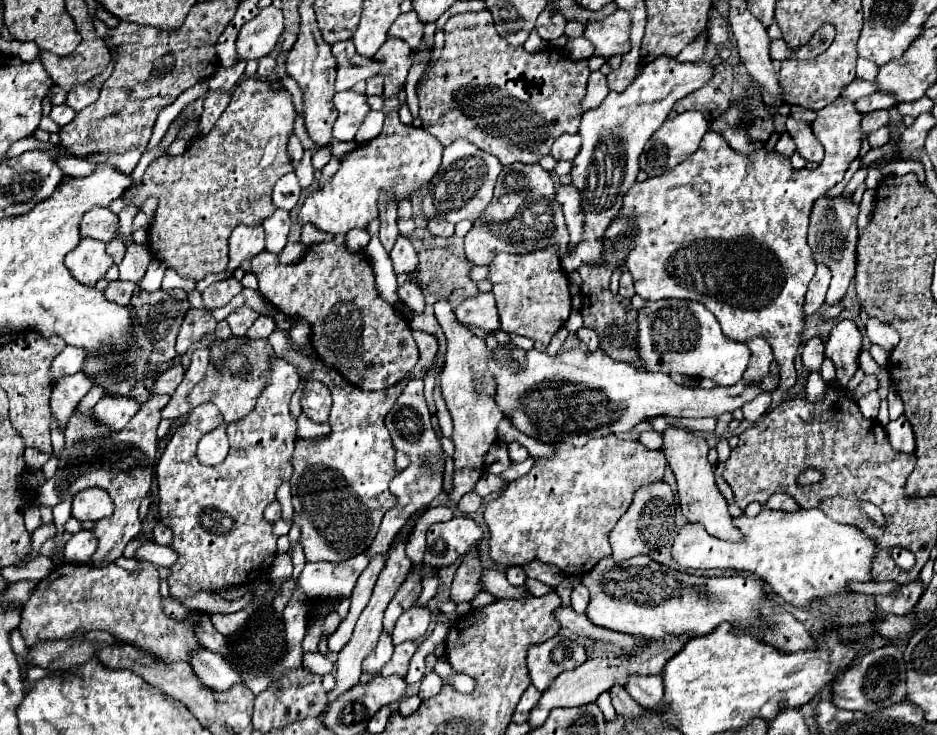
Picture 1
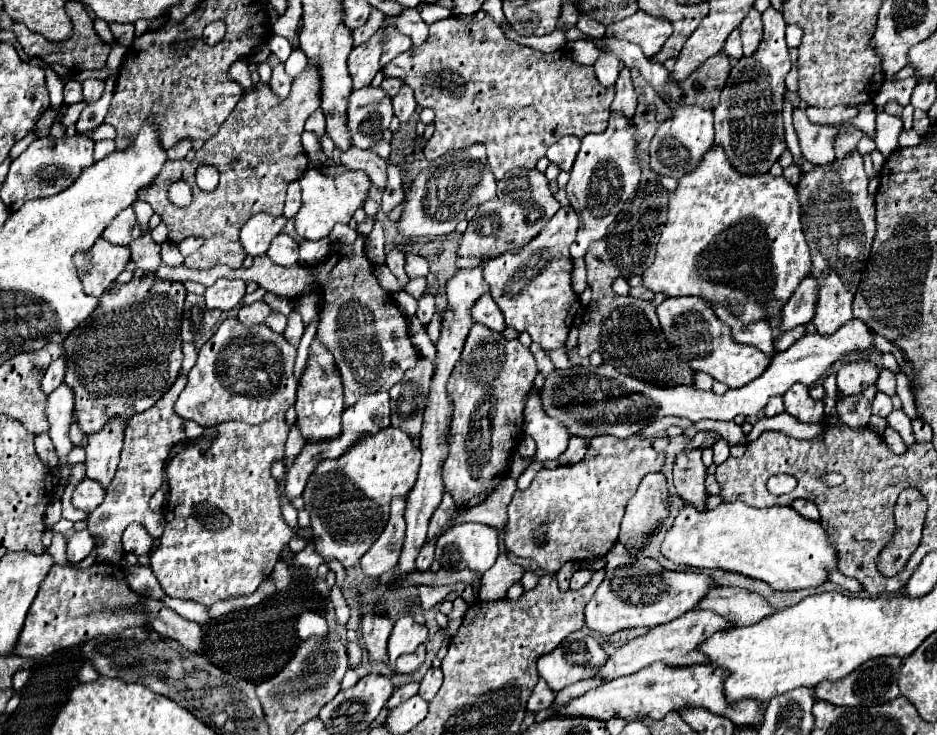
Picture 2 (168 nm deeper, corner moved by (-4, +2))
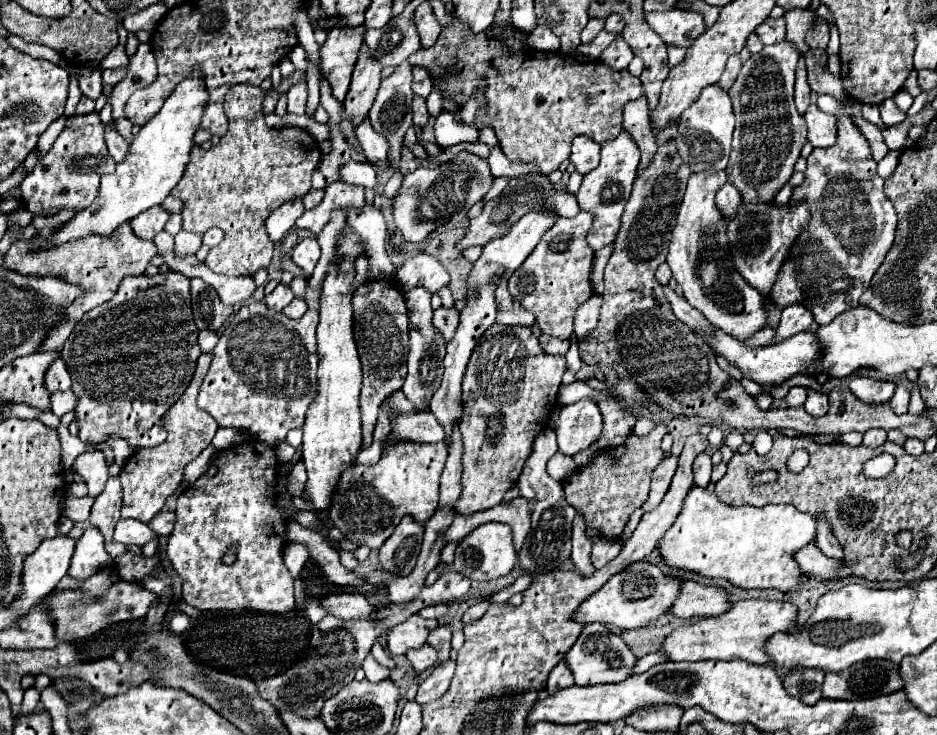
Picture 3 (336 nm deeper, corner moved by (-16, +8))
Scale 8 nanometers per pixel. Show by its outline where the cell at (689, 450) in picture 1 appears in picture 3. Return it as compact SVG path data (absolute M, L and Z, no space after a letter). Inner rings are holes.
M704 452L694 460L694 484L700 488L706 488L710 484L710 474L712 474L710 454Z

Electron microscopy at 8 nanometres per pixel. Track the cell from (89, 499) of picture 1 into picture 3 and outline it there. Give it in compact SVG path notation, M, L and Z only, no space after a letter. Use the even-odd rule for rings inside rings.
M88 444L88 448L74 460L72 468L84 478L88 494L96 498L108 480L108 466L100 448L96 444Z

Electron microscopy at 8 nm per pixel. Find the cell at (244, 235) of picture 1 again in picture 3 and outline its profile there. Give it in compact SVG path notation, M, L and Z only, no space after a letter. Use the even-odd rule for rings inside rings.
M290 200L290 202L284 202L280 208L276 208L270 216L268 216L268 220L266 220L266 230L268 230L268 234L270 234L270 238L274 240L274 242L278 242L278 240L282 240L284 238L284 234L294 226L294 222L302 216L302 212L304 212L304 204L302 204L302 200Z

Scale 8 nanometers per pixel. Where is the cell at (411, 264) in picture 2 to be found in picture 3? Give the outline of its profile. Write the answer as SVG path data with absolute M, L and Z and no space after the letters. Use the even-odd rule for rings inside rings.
M420 252L414 258L406 260L396 272L396 286L406 292L408 288L424 286L430 294L436 294L440 288L450 284L446 268L430 254Z

